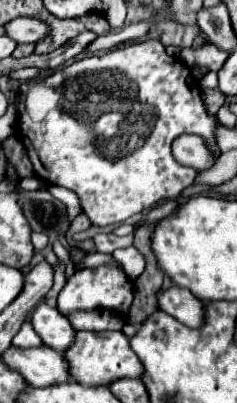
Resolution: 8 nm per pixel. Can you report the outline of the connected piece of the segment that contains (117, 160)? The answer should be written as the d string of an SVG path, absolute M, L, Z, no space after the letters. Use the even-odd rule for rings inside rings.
M155 39L137 41L127 47L117 47L105 55L73 61L49 75L25 81L19 89L21 99L17 105L17 127L35 173L49 185L59 185L77 193L81 209L93 225L121 223L153 207L161 199L179 197L181 191L193 183L197 171L177 163L171 155L171 143L179 135L199 135L215 155L221 153L217 145L217 117L205 109L199 83L193 79L189 67L177 57L167 55L161 41ZM93 115L99 115L99 119L75 119Z

